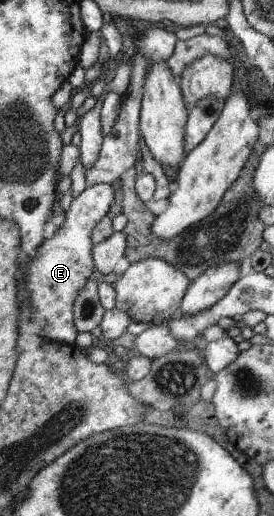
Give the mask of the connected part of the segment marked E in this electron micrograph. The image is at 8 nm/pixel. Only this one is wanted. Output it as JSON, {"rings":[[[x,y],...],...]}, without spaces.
{"rings":[[[93,184],[81,195],[73,198],[69,211],[65,212],[67,221],[59,225],[53,221],[49,225],[49,238],[32,260],[31,267],[25,265],[25,300],[31,301],[35,311],[31,317],[34,324],[41,326],[39,335],[45,340],[55,340],[66,344],[75,343],[78,335],[73,321],[73,302],[85,282],[93,277],[93,242],[95,227],[107,214],[115,199],[115,190],[111,184]]]}

